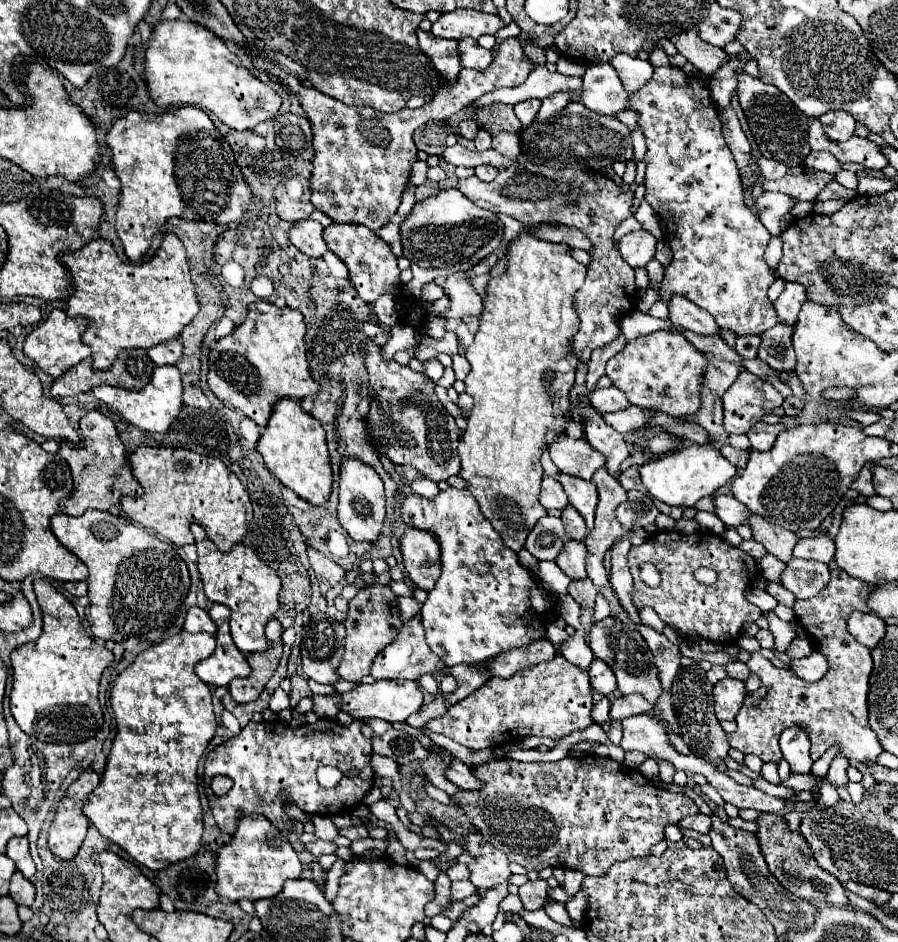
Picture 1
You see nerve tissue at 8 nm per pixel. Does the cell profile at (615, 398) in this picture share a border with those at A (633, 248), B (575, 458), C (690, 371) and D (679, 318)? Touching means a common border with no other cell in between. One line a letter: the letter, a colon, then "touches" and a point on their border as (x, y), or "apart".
A: apart
B: apart
C: touches (623, 392)
D: apart

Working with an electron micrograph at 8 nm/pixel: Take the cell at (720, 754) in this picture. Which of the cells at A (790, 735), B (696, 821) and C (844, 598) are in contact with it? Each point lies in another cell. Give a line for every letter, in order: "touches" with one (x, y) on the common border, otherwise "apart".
A: apart
B: apart
C: touches (728, 740)

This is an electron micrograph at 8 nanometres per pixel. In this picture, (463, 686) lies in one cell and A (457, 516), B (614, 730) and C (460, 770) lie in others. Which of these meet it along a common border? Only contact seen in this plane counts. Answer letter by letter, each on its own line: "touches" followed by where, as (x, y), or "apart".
A: touches (467, 664)
B: apart
C: apart

